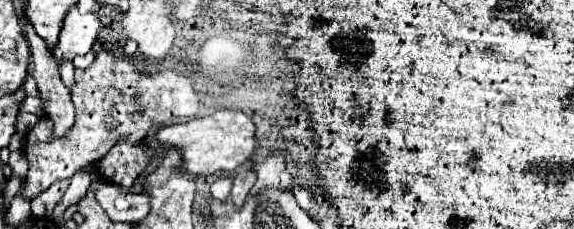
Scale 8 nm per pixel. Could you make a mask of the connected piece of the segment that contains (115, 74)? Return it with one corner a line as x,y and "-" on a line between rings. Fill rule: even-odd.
110,50
98,52
90,68
76,70
74,80
74,126
62,138
56,138
52,120
44,116
26,136
22,150
28,160
28,176
24,184
24,196
28,200
34,200
48,190
54,180
72,178
76,170
98,162
120,138
138,144
154,126
162,128
176,118
192,118
198,112
198,94
188,76
182,76
176,70
146,74
136,70
128,58
116,56

